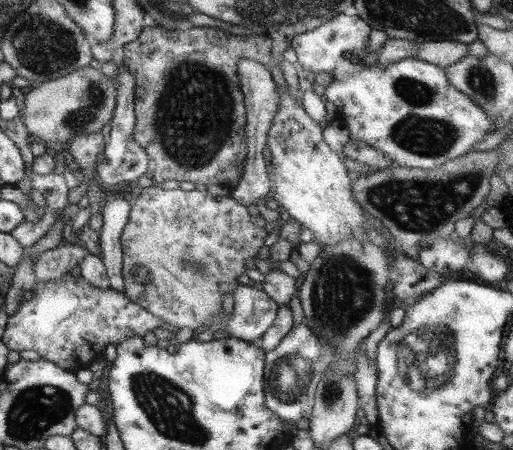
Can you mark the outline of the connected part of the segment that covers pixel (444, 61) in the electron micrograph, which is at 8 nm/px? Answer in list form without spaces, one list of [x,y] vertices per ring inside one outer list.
[[[442,40],[437,42],[423,42],[416,46],[413,58],[434,64],[445,69],[460,58],[467,56],[467,45],[462,42]]]

